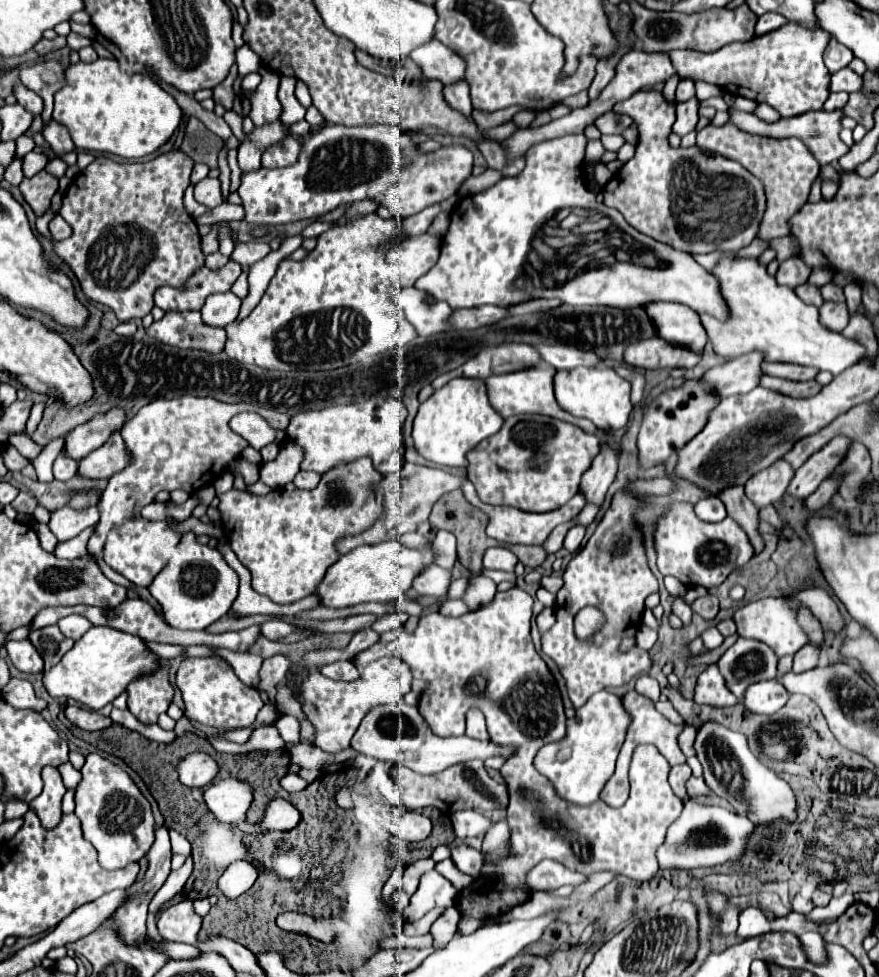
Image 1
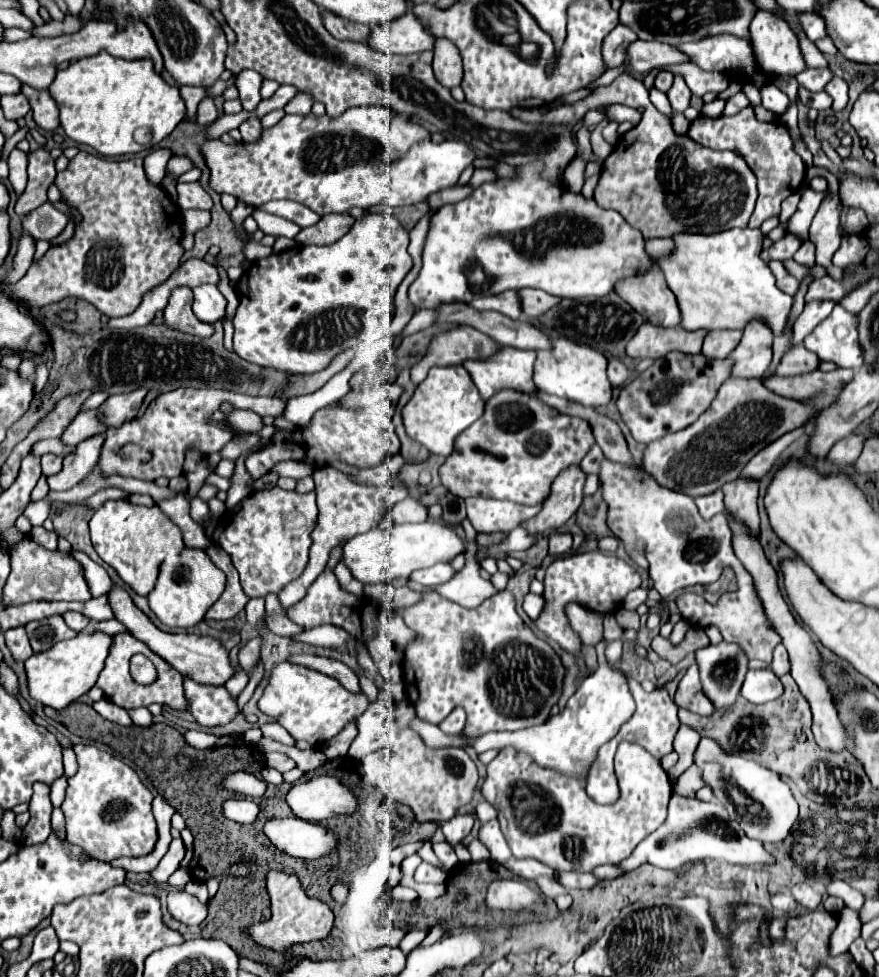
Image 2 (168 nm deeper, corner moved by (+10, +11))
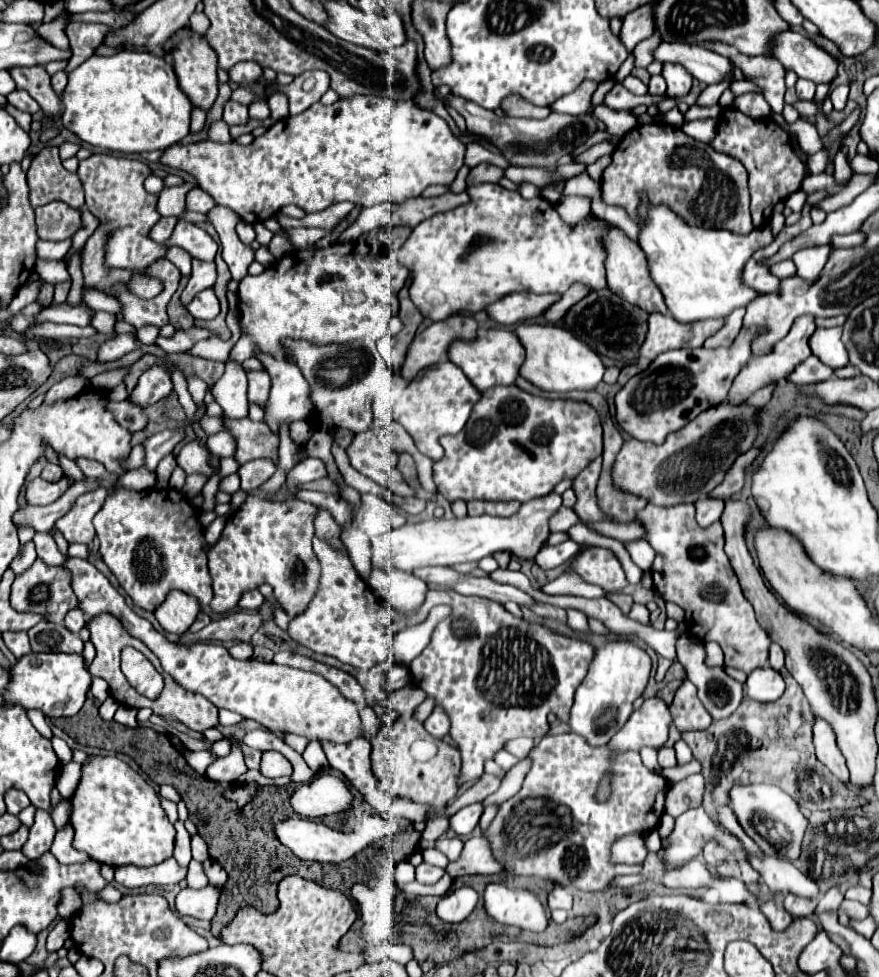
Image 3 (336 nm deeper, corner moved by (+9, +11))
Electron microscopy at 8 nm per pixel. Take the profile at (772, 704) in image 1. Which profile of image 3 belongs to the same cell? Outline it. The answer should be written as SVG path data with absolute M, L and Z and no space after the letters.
M761 667L749 673L745 681L745 691L755 701L773 701L783 695L785 683L779 671L773 667Z

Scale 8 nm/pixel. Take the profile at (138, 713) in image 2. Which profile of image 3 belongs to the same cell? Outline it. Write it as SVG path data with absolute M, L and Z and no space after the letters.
M119 705L117 713L115 713L115 721L117 723L123 723L123 725L129 725L129 727L137 727L137 709L133 707L125 707L125 705Z

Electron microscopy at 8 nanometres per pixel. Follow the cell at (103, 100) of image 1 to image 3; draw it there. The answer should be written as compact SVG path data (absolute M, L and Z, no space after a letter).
M125 49L111 57L93 55L85 63L81 63L75 71L69 73L69 83L63 95L65 111L61 115L63 127L71 129L79 135L85 143L109 151L123 151L123 153L143 153L143 151L157 151L167 149L179 143L189 133L191 111L193 103L181 91L175 69L163 57L153 53L141 53Z

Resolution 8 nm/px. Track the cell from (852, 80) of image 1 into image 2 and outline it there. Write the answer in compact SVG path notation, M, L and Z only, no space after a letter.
M818 67L818 69L804 69L802 73L796 75L798 83L806 87L808 91L822 91L824 85L834 77L830 67Z

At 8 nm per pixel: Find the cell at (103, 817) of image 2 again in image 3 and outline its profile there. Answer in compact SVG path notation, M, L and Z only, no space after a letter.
M95 755L91 757L91 763L83 767L81 783L73 795L73 829L75 829L73 845L79 851L85 851L91 859L111 865L111 867L119 867L119 865L149 867L149 865L157 865L173 857L175 827L169 823L165 811L161 809L157 793L127 763L111 755L107 757Z

